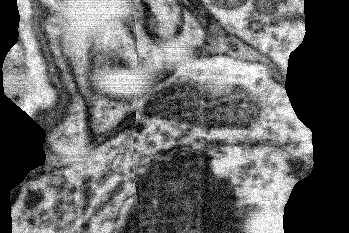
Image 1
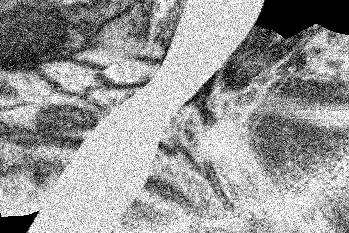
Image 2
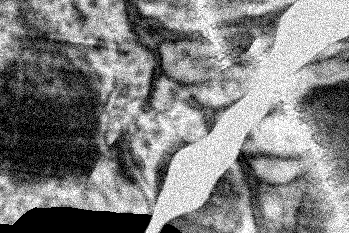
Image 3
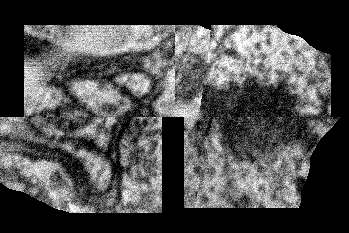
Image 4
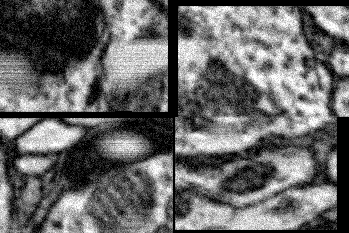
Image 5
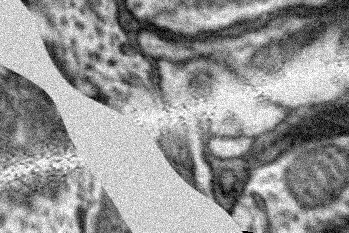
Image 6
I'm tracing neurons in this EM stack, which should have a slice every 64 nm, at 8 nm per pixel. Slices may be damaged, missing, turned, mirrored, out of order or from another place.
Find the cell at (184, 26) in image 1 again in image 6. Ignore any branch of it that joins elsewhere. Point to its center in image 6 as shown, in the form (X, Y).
(224, 150)

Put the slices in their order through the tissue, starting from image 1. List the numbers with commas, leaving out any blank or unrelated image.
1, 4, 6, 5, 2, 3

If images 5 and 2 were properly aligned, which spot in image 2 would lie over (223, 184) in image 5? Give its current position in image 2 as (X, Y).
(76, 122)

